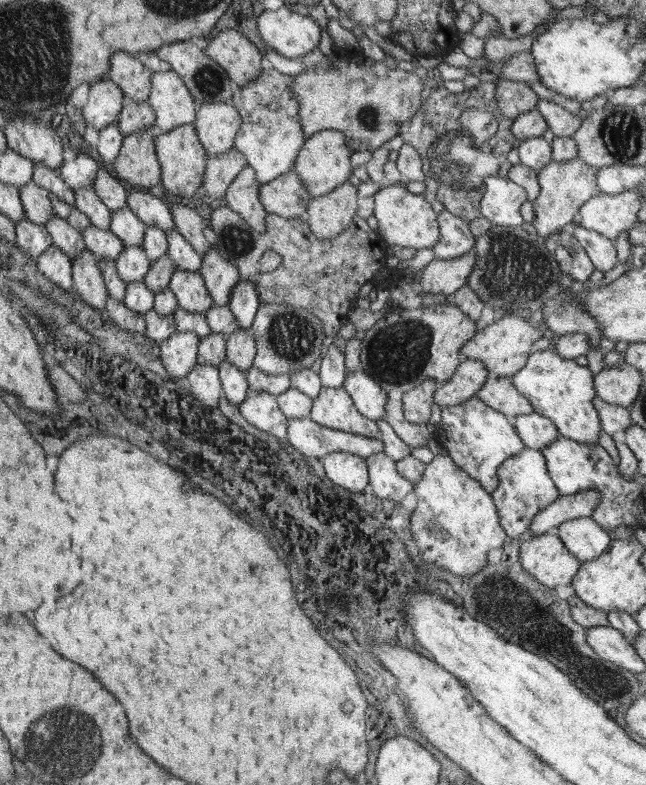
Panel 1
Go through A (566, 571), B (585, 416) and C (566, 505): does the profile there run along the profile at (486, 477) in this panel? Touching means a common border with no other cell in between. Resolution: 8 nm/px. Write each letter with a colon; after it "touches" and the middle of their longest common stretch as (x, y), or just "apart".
A: apart
B: apart
C: apart

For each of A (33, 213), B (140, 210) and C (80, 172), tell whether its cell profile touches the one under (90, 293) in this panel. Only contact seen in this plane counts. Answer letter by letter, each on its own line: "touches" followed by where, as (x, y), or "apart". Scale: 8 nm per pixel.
A: apart
B: apart
C: apart

